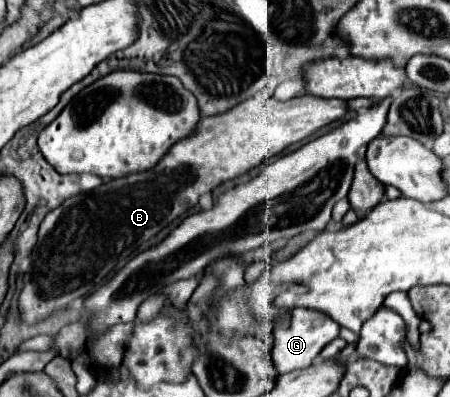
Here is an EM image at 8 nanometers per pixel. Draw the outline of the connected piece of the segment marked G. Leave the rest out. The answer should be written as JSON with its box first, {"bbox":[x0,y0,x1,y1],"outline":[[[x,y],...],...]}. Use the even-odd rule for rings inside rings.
{"bbox":[273,307,339,373],"outline":[[[303,307],[291,309],[289,325],[285,325],[285,319],[281,321],[281,317],[277,317],[273,329],[273,365],[277,373],[289,373],[309,367],[313,359],[319,355],[319,351],[337,335],[339,335],[339,325],[333,323],[333,319],[329,319],[327,315],[321,315],[319,311],[313,309],[303,309]]]}

